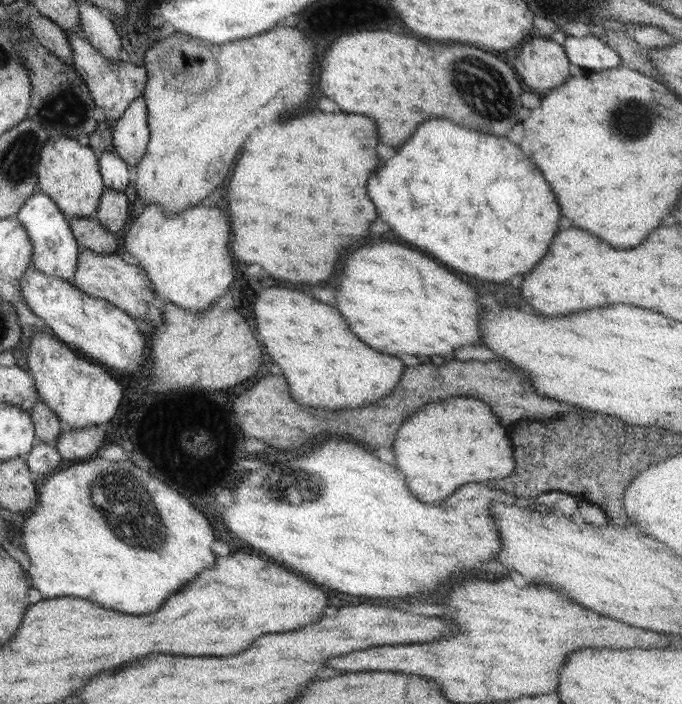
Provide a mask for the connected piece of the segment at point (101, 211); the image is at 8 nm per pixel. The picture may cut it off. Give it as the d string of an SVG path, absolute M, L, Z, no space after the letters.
M105 189L100 197L94 218L98 219L100 224L112 233L125 233L133 218L132 205L125 192Z

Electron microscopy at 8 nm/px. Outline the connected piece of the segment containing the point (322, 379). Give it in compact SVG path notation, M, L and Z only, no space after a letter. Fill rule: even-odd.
M266 288L262 290L254 304L254 322L256 322L256 332L258 340L266 346L266 354L272 356L272 362L276 362L286 376L288 390L296 402L304 406L314 406L314 408L344 408L355 409L374 404L382 399L386 394L392 393L392 388L398 385L398 380L402 377L404 363L398 357L389 354L380 354L360 342L346 326L344 318L340 316L338 320L338 310L316 302L308 294L300 290L290 290L290 288Z

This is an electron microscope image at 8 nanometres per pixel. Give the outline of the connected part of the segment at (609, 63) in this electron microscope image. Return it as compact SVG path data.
M568 35L562 44L570 64L593 72L623 66L618 53L594 35L574 37Z

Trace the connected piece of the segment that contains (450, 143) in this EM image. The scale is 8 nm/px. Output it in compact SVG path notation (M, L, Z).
M432 118L422 122L412 138L398 148L396 156L382 160L372 174L366 186L368 196L392 232L410 246L468 276L504 282L514 274L530 272L548 252L558 230L560 208L536 164L506 138L472 132L450 120Z

